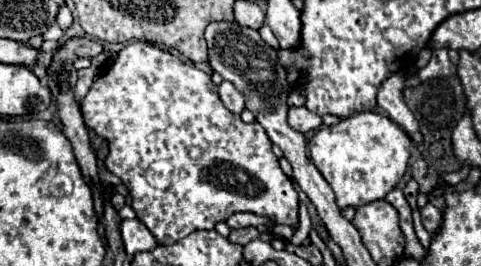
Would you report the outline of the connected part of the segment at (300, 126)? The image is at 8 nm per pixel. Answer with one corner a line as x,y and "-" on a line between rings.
300,106
300,108
290,108
288,112
288,122
290,122
290,128
296,130
296,132
308,132
308,130
316,130
322,126
322,118
314,112
310,112
306,106

